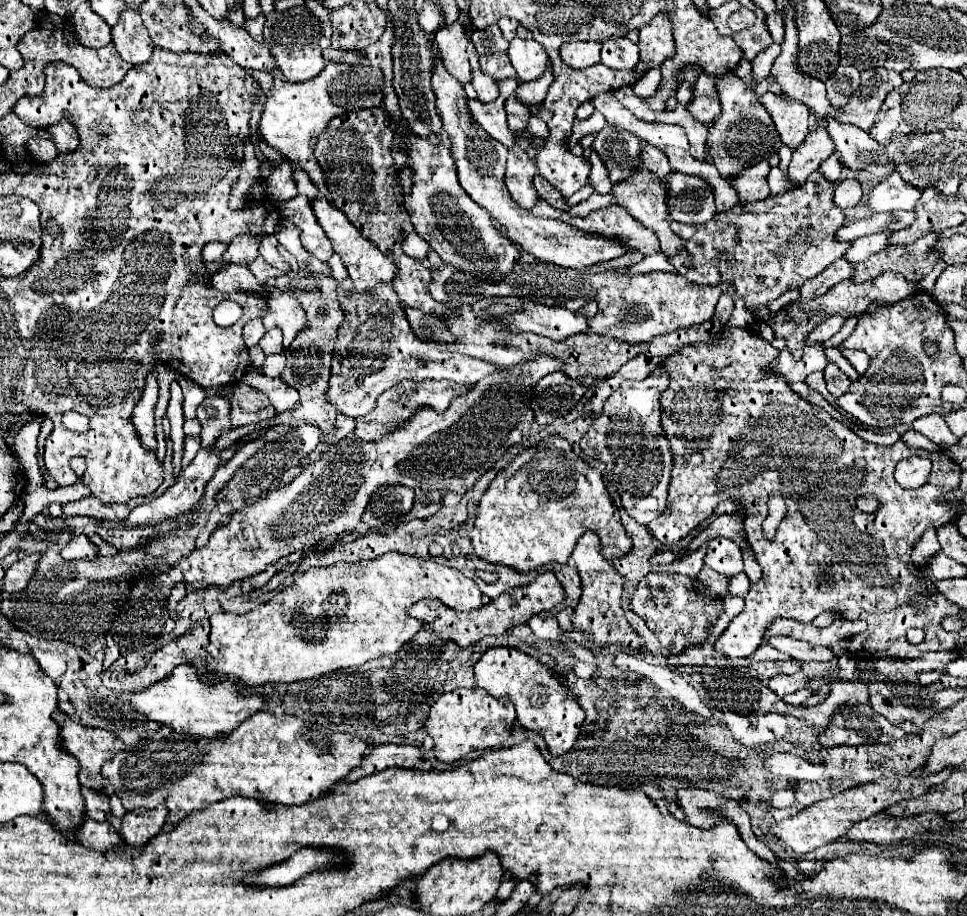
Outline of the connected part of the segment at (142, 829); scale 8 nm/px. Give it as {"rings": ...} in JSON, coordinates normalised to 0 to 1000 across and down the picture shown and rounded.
{"rings":[[[161,880],[157,884],[151,882],[141,882],[137,886],[130,886],[126,893],[126,915],[130,921],[145,926],[149,924],[149,919],[153,919],[157,913],[161,913],[165,908],[165,904],[170,902],[174,882]]]}

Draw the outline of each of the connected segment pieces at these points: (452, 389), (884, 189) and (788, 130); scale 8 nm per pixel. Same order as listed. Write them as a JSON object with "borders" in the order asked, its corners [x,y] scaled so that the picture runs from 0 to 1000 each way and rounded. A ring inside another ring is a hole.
{"borders":[[[[418,415],[414,417],[412,421],[399,426],[387,448],[383,452],[378,452],[376,456],[370,456],[370,463],[368,463],[368,476],[376,483],[387,483],[387,480],[393,480],[399,472],[405,472],[414,461],[418,461],[420,456],[424,456],[434,443],[447,443],[451,448],[461,448],[465,443],[465,437],[474,430],[480,430],[484,424],[482,421],[472,421],[472,417],[426,417],[426,415]]],[[[922,188],[916,197],[908,199],[900,214],[898,225],[902,231],[922,231],[922,229],[943,229],[951,218],[956,207],[947,207],[947,203],[939,203],[939,199],[931,197],[931,190]]],[[[800,100],[786,103],[784,107],[786,114],[796,122],[809,157],[825,162],[836,146],[836,129],[838,129],[836,116],[819,111],[817,107],[811,107],[811,103],[800,103]]]]}

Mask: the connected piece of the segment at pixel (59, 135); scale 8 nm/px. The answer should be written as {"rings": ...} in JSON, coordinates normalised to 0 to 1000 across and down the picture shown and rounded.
{"rings":[[[66,127],[62,133],[50,138],[48,144],[52,146],[52,153],[58,157],[60,164],[64,164],[64,166],[77,166],[79,164],[81,144],[79,144],[79,135],[74,133],[74,129]]]}

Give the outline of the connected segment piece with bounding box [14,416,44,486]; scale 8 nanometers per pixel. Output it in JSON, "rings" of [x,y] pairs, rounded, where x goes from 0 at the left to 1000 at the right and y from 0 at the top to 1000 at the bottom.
{"rings":[[[37,454],[37,459],[33,459],[21,467],[21,472],[14,480],[14,491],[23,500],[23,509],[25,509],[25,515],[29,520],[29,526],[43,531],[46,520],[43,520],[41,509],[39,509],[39,491],[37,491],[39,472],[41,472],[41,461]]]}

